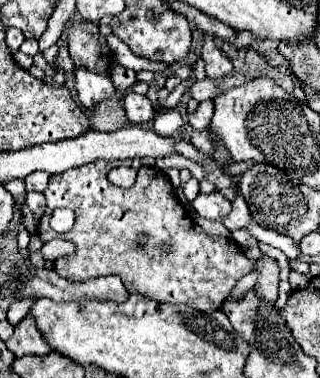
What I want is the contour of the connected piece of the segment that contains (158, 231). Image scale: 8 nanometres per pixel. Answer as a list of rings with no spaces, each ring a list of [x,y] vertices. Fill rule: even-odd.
[[[95,160],[91,164],[71,168],[63,174],[55,174],[43,192],[47,200],[47,214],[39,220],[39,238],[43,242],[53,238],[69,240],[77,248],[75,254],[53,262],[53,270],[59,276],[71,282],[85,282],[97,276],[115,274],[123,280],[127,292],[147,294],[157,302],[183,302],[195,310],[211,312],[225,302],[237,280],[257,266],[261,276],[255,284],[255,292],[275,304],[279,266],[273,258],[265,256],[261,260],[249,260],[231,238],[213,238],[205,234],[205,230],[187,216],[163,170],[141,166],[137,182],[125,190],[107,180],[107,172],[117,166],[131,166],[131,160]],[[55,208],[71,208],[75,212],[75,226],[71,232],[59,234],[49,228],[49,216]],[[141,232],[149,236],[145,250],[137,244],[137,236]]]

